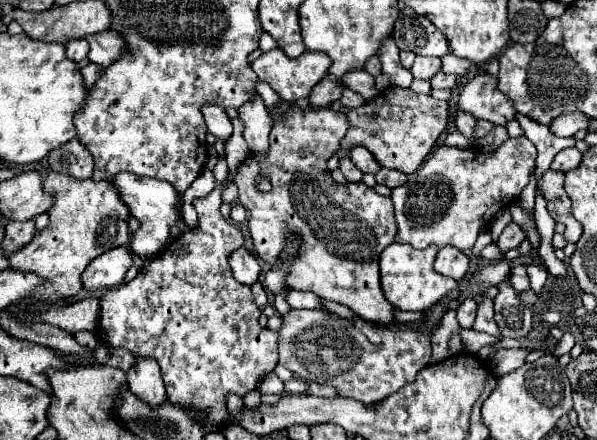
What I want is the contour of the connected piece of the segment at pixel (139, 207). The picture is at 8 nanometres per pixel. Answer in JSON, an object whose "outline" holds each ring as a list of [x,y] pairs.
{"outline":[[[116,174],[114,176],[114,184],[122,196],[122,200],[126,202],[126,206],[130,208],[130,214],[136,216],[136,220],[140,222],[140,228],[136,234],[132,234],[130,240],[130,250],[138,256],[152,256],[154,252],[158,252],[164,242],[170,236],[170,228],[176,226],[178,222],[184,222],[182,212],[180,212],[180,202],[182,202],[182,194],[176,192],[176,188],[172,188],[172,184],[164,182],[164,180],[156,180],[156,178],[142,178],[136,174]]]}

